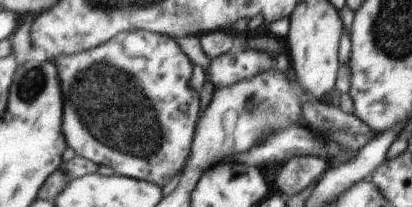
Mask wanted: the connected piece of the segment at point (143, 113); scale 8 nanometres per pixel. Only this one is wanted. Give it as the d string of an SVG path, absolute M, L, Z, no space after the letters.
M135 30L120 33L95 50L50 60L60 72L65 100L63 130L67 143L76 155L100 166L110 166L116 175L161 186L168 184L183 168L189 150L193 149L193 134L197 133L195 124L199 114L199 94L189 84L193 72L191 62L175 40L165 35Z

